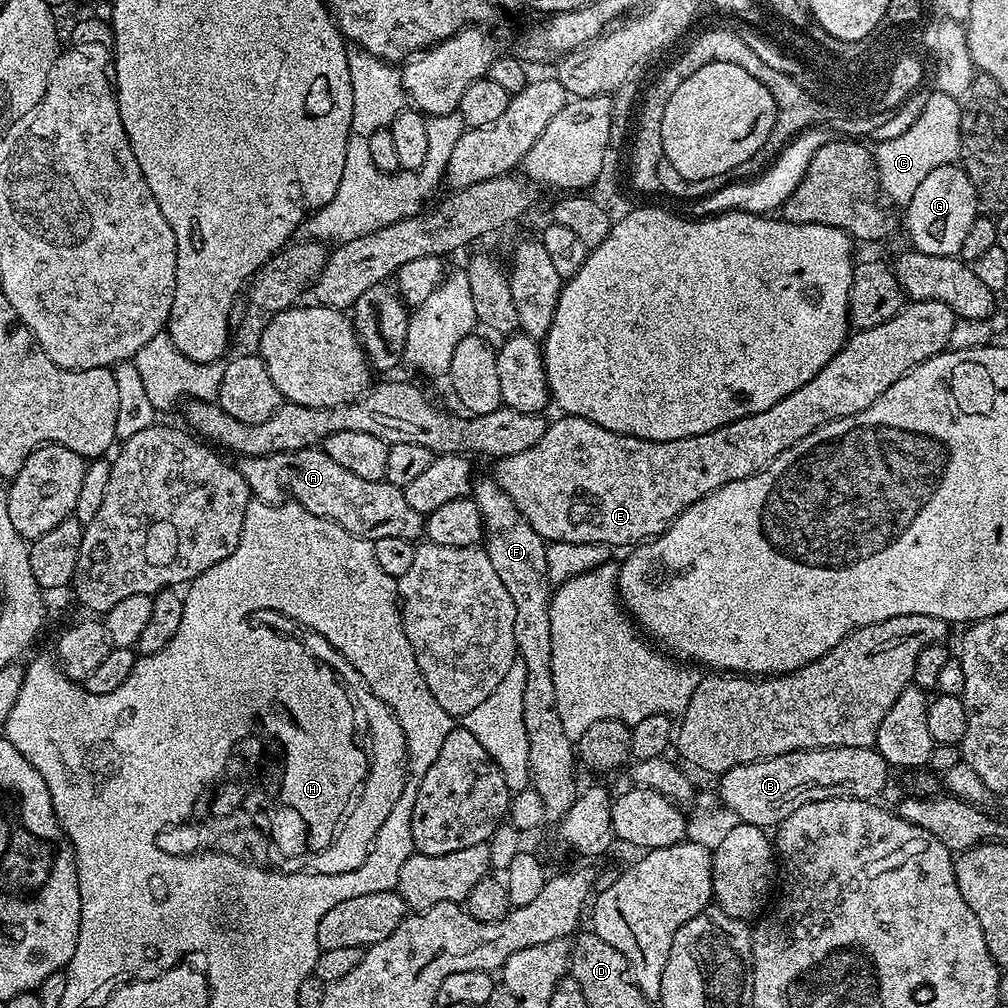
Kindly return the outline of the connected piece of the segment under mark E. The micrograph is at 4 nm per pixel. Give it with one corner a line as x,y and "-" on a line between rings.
918,300
909,303
894,318
878,326
853,331
838,354
830,358
830,362
822,366
822,370
818,370
806,386
794,390
794,394
786,394
786,398
782,398
782,402
774,402
770,410
738,418
726,426
718,426
718,430
690,438
654,442
611,432
581,416
557,415
557,420
549,423
546,434
542,434
530,450
522,450
513,456
501,456
495,461
495,482
499,488
506,490
506,494
510,494
510,502
522,510
526,522
530,522
530,526
534,526
546,542
604,543
611,546
643,544
651,537
661,536
676,521
678,514
694,506
694,502
717,492
730,482
745,480
747,476
762,471
778,454
802,442
806,434
814,434
814,430
826,426
831,420
866,410
866,406
890,390
890,386
894,386
894,382
898,382
898,378
905,376
911,368
917,368
931,356
945,351
951,345
948,343
952,340
956,324
958,317
950,306
946,306
946,302

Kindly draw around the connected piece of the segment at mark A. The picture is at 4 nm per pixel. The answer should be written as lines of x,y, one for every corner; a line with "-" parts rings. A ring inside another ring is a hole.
323,447
241,457
236,467
257,499
279,503
291,497
295,503
310,510
310,514
318,514
363,540
406,538
416,542
424,536
425,517
420,516
410,502
406,502
404,489
385,479
370,482
370,478
358,478
358,474
338,466
338,462
334,462
-
288,492
292,496
288,496

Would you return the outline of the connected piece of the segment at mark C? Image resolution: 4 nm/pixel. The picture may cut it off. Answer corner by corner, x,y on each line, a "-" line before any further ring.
938,90
927,93
921,113
914,118
908,130
896,137
882,139
874,148
876,179
881,193
884,192
899,206
906,206
914,198
914,190
938,166
956,164
960,159
960,108
961,101

